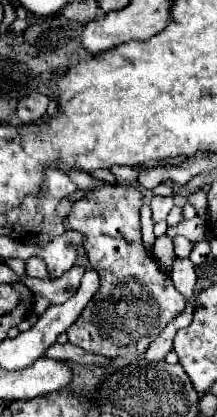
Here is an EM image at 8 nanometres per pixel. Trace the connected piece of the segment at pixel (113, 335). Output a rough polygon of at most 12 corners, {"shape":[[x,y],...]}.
{"shape":[[104,184],[68,216],[100,290],[68,340],[138,358],[184,310],[142,246],[142,194]]}

